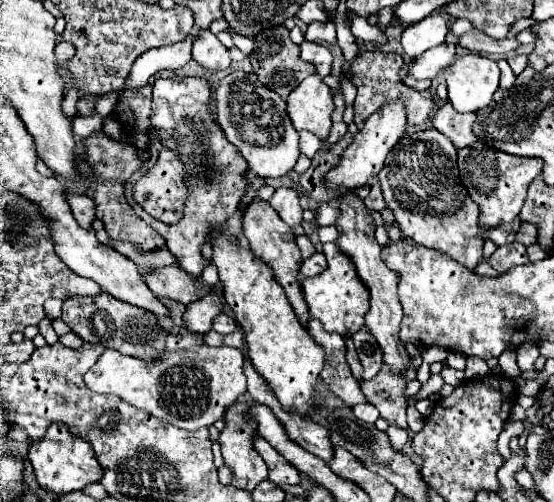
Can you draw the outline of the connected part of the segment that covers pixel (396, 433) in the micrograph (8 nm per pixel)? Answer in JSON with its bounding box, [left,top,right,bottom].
[387,426,408,452]

